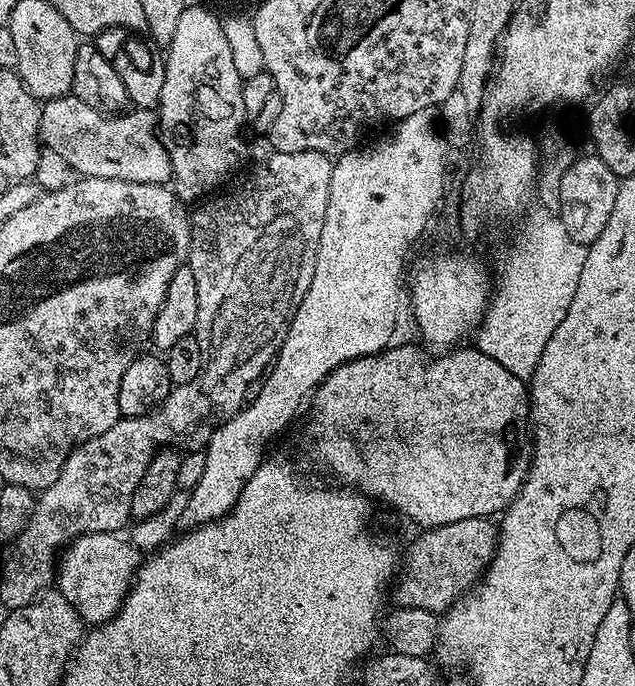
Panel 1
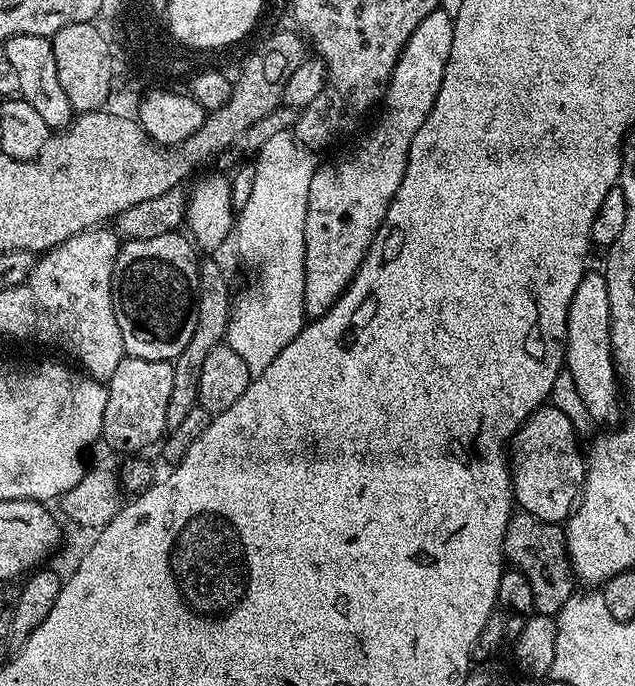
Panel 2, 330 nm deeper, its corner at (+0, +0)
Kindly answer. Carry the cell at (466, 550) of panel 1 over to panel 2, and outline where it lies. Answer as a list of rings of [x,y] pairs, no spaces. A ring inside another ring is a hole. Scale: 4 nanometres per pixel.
[[[523,510],[517,511],[506,528],[504,559],[511,567],[526,574],[526,582],[530,582],[532,591],[532,606],[537,613],[556,617],[573,596],[572,559],[568,556],[568,543],[560,524],[534,518],[534,514]]]

